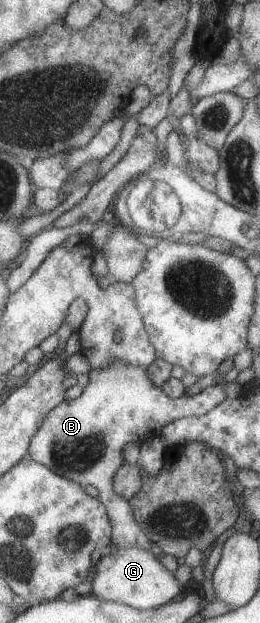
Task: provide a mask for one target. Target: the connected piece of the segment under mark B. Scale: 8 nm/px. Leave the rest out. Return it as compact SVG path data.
M119 359L105 369L92 369L89 375L91 383L77 399L65 401L49 413L32 441L29 457L81 486L96 488L96 498L105 505L113 527L111 544L116 549L151 551L153 542L135 519L130 501L119 496L115 488L117 471L126 463L125 445L145 437L160 437L169 423L179 419L211 413L221 405L223 385L207 387L193 397L173 399L151 379L147 368L127 365Z

